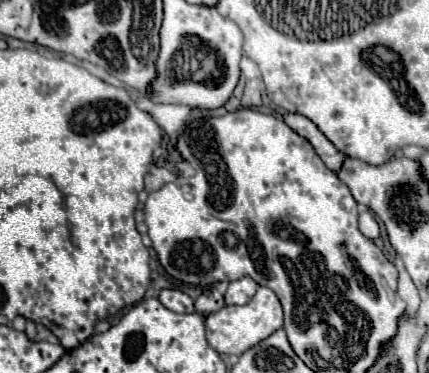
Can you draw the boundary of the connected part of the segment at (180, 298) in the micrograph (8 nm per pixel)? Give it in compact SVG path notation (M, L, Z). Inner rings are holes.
M162 290L160 292L160 302L168 310L178 312L178 314L192 314L192 312L196 312L192 298L188 294L184 294L184 292L178 292L178 290Z

